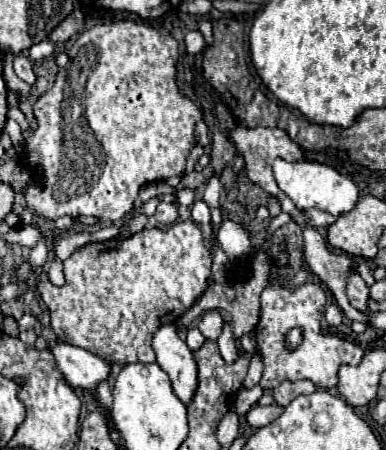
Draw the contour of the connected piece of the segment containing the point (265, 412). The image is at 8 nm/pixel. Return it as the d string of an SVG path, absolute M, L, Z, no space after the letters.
M272 403L268 407L262 407L262 405L256 405L254 409L250 409L246 413L246 421L250 427L264 427L266 423L272 423L274 419L278 419L278 415L282 415L284 407Z

